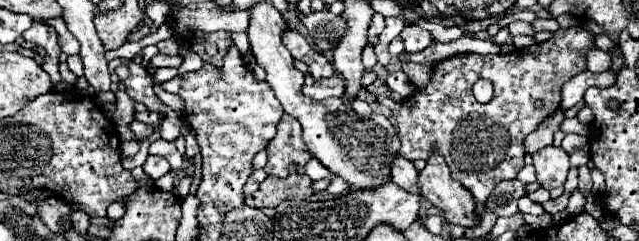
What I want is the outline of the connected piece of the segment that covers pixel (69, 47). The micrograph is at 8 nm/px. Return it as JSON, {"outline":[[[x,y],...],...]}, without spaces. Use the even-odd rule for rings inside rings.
{"outline":[[[56,18],[56,20],[48,20],[48,24],[50,26],[54,26],[56,28],[56,32],[60,34],[60,48],[62,48],[62,52],[64,54],[68,54],[68,56],[72,56],[72,54],[78,54],[80,52],[80,44],[78,44],[78,40],[68,32],[68,28],[66,28],[66,24],[64,24],[64,20],[62,18]]]}

